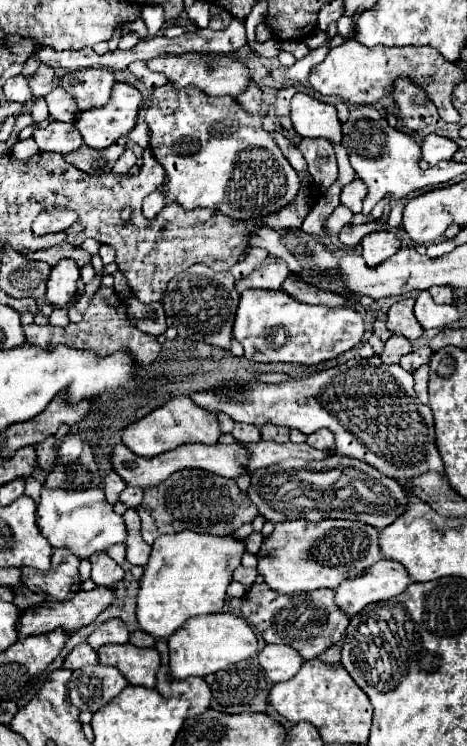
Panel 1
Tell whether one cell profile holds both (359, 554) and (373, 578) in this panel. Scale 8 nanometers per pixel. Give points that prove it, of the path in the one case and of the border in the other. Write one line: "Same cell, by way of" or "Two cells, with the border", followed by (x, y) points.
Two cells, with the border (335, 591), (341, 585), (341, 582), (364, 574), (365, 570), (368, 570), (373, 564), (376, 564), (384, 557)

